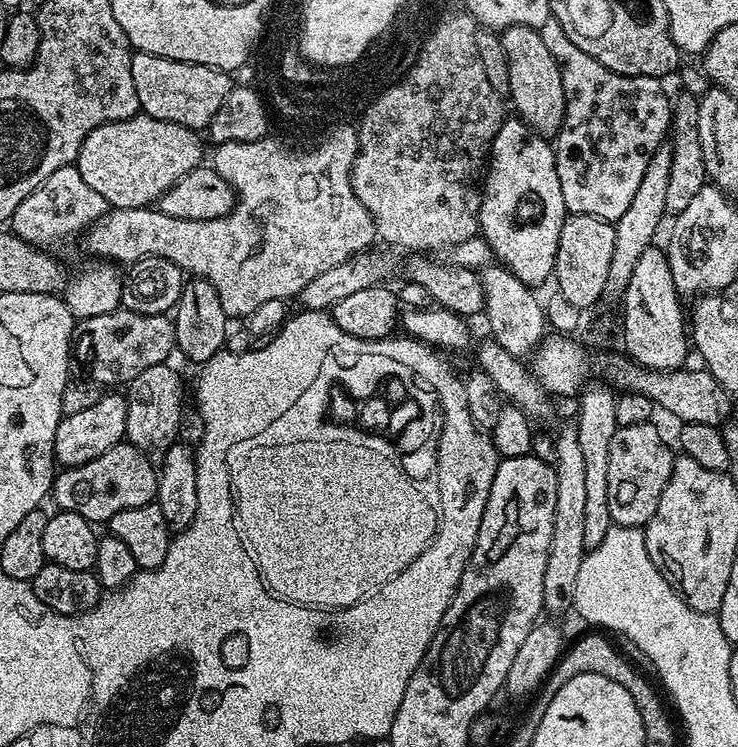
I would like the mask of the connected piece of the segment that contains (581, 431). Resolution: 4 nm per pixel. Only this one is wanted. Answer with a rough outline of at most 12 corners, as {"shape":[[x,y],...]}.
{"shape":[[585,387],[574,423],[586,465],[585,549],[613,523],[606,478],[617,393]]}

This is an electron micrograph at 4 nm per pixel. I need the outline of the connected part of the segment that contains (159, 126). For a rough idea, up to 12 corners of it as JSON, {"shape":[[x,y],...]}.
{"shape":[[137,114],[90,130],[74,166],[112,208],[201,167],[193,129]]}

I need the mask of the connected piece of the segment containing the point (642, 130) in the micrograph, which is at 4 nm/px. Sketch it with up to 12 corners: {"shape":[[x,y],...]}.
{"shape":[[539,29],[566,98],[554,137],[571,215],[615,222],[672,126],[655,76]]}

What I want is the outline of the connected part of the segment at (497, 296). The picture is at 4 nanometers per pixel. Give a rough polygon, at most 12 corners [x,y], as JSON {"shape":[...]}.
{"shape":[[503,266],[479,269],[491,339],[521,358],[546,308]]}

